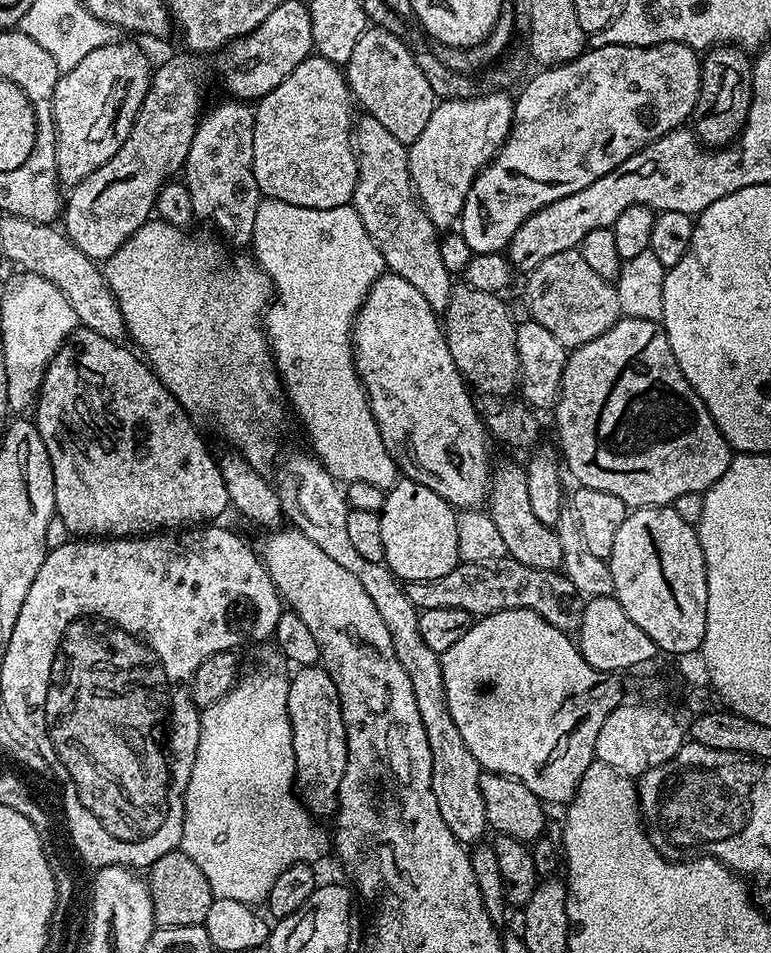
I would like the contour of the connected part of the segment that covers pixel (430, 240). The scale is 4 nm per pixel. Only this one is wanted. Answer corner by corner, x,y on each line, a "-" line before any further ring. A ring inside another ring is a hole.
364,114
353,127
353,147
359,174
352,205
383,256
385,267
406,279
429,302
432,311
442,314
454,291
452,274
442,265
438,230
430,222
415,196
409,178
408,151
377,119

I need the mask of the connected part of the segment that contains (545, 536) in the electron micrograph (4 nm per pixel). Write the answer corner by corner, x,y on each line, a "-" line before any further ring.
504,464
491,473
486,511
494,526
498,526
511,559
522,562
522,566
534,566
534,570
554,572
561,567
563,554
559,531
553,525
538,522
534,510
530,510
530,493
526,491
526,474
521,465

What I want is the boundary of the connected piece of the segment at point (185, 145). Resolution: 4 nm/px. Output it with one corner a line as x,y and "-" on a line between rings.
183,54
168,60
152,73
152,81
146,90
146,98
142,98
142,106
134,118
134,126
130,126
130,134
126,134
126,142
118,146
118,154
106,162
106,166
98,166
94,174
82,178
66,196
62,209
62,231
71,242
92,261
109,260
134,233
147,224
153,215
160,187
169,183
172,176
183,169
186,154
190,154
190,142
194,142
196,128
200,125
202,107
200,108
200,64
195,55

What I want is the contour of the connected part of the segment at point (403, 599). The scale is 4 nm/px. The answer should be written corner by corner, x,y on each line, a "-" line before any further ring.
292,452
280,464
280,469
274,476
276,493
280,495
280,512
288,515
291,523
314,546
318,546
326,553
333,562
338,562
358,582
362,582
362,590
370,594
374,601
374,607
378,614
382,614
382,622
386,622
386,630
390,630
390,638
394,642
394,654
398,662
402,662
402,670
410,678
410,686
414,686
414,702
418,702
418,714
422,718
422,726
426,726
426,742
430,742
430,758
432,759
432,789
434,798
438,798
438,814
442,814
446,826
450,826
450,834
458,838
461,844
465,846
475,846
485,839
484,832
489,831
488,819
486,818
486,806
482,802
482,790
480,789
480,773
482,771
480,764
466,750
466,742
462,742
462,734
458,734
458,726
454,726
454,718
450,718
450,710
446,706
446,694
444,693
444,683
442,682
442,666
440,657
426,642
422,642
422,634
418,630
418,618
420,612
410,602
405,585
397,580
396,575
389,570
385,563
375,564
369,559
362,558
358,554
357,548
353,547
353,542
349,539
349,530
346,526
347,516
349,514
348,499
344,496
344,488
338,483
335,476
332,476
325,470
323,464
316,459
315,455
304,452

